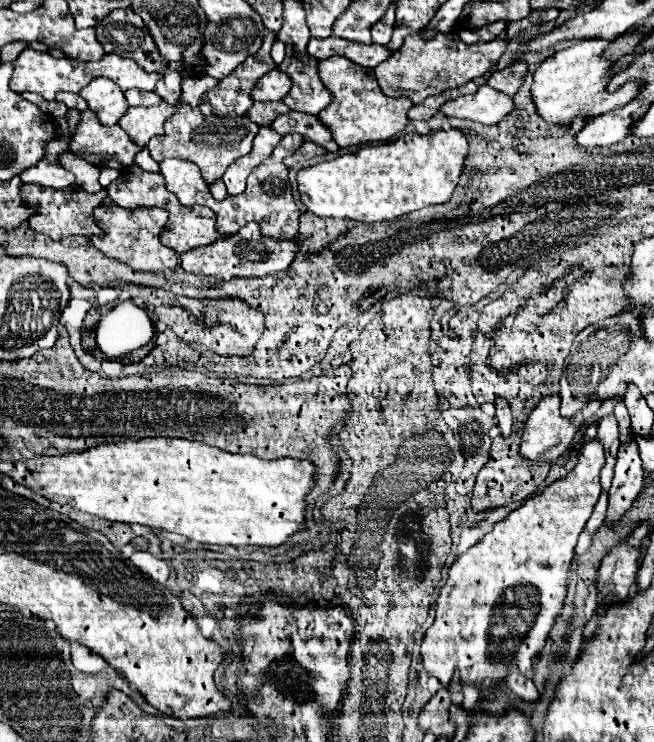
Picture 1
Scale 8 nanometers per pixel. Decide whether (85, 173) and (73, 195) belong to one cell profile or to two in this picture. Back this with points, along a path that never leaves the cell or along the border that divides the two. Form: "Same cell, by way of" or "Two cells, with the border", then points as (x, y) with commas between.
Two cells, with the border (75, 183), (78, 186), (81, 186), (86, 192), (89, 192), (90, 194), (102, 193), (103, 191), (105, 191)

